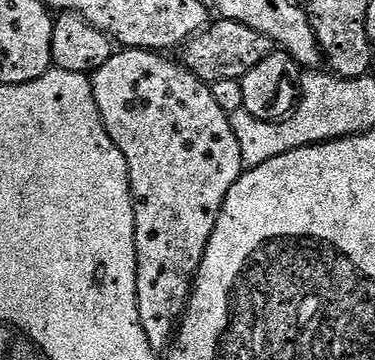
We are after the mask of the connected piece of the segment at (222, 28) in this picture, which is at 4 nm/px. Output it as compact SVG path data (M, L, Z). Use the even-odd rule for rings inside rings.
M217 18L183 44L182 63L194 73L194 77L210 85L214 81L244 79L246 73L250 73L250 69L254 69L258 61L264 61L272 50L274 50L274 44L270 41L270 37L262 33L254 33L254 29L249 29L238 21Z

